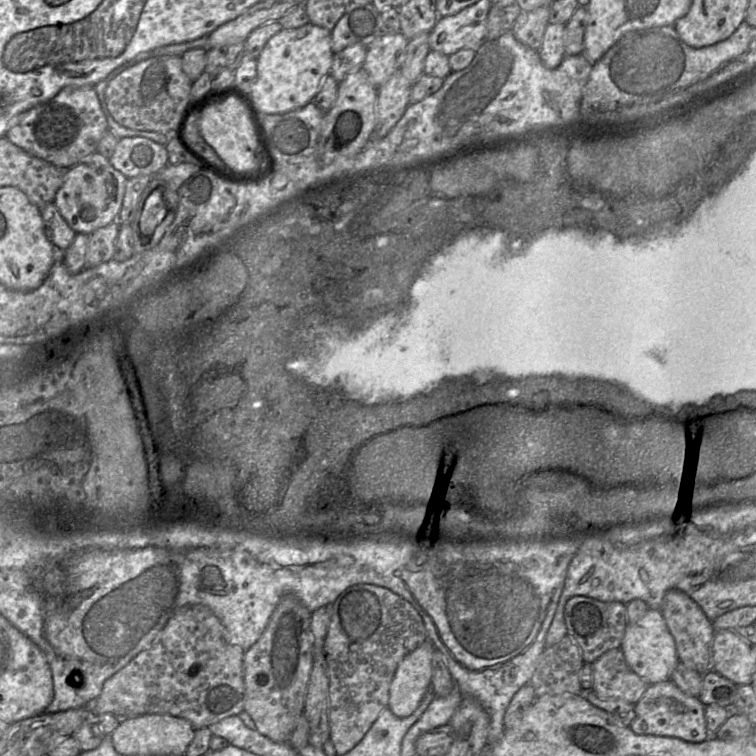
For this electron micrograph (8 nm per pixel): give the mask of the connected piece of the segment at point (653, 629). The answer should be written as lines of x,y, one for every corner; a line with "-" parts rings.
649,608
636,623
628,623
620,649
630,668
648,685
670,680
680,662
675,640
660,609

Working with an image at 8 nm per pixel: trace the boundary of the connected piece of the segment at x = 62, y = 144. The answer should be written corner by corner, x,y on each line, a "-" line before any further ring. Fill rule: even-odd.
68,86
51,100
18,116
5,137
32,156
59,168
69,169
97,151
99,142
108,129
94,86

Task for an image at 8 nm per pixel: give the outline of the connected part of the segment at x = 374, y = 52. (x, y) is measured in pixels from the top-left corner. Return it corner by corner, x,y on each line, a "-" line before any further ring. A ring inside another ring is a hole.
401,33
382,34
366,48
362,69
379,87
400,69
406,54
408,39

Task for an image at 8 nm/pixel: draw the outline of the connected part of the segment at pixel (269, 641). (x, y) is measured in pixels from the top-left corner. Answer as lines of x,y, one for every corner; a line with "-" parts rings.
293,595
284,596
273,611
261,637
244,655
244,710
254,720
257,731
274,742
289,741
304,711
314,659
311,618
312,613
298,598

